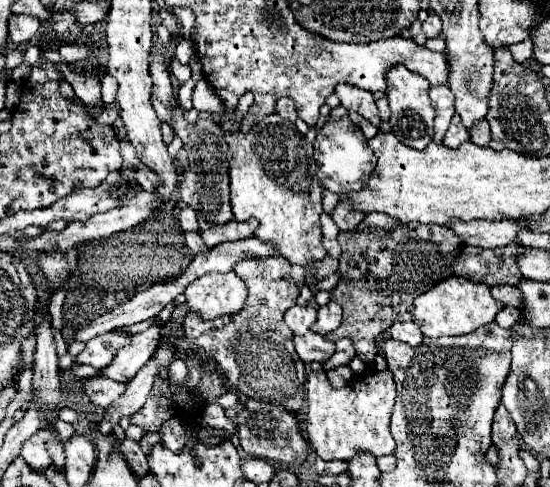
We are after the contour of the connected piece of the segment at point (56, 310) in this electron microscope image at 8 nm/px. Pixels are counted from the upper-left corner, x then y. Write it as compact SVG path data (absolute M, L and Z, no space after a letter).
M59 290L52 295L49 312L52 317L53 326L61 331L63 325L62 307L66 298L66 291Z

